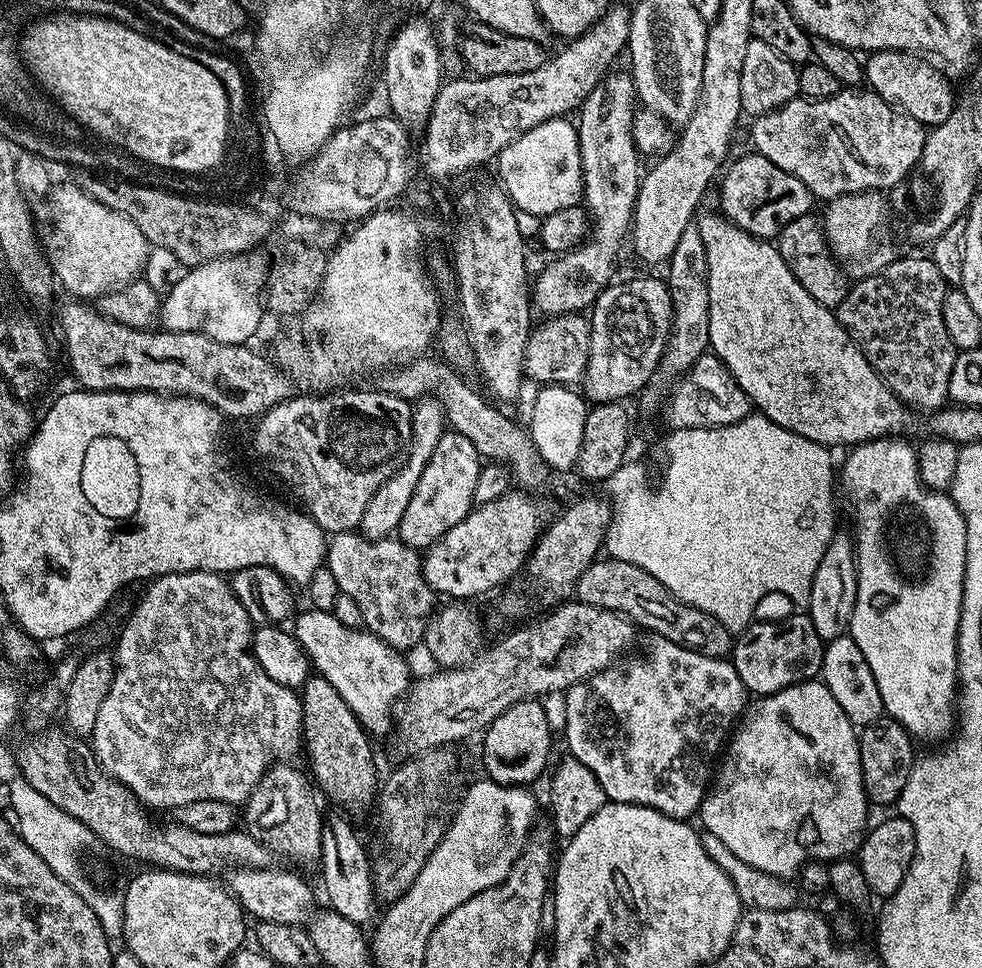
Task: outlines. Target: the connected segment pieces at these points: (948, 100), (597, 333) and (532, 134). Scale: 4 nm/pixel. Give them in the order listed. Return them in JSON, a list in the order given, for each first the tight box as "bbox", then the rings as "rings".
[{"bbox":[863,52,954,126],"rings":[[[873,52],[867,60],[863,65],[867,87],[881,96],[887,104],[925,126],[946,122],[954,107],[952,84],[931,64],[931,59],[910,52]]]},{"bbox":[582,278,672,405],"rings":[[[634,278],[624,284],[610,284],[596,297],[590,314],[589,358],[582,379],[584,399],[593,405],[615,404],[627,401],[627,396],[643,393],[651,381],[648,379],[656,376],[656,367],[660,364],[668,331],[672,328],[672,299],[667,283],[663,279]]]},{"bbox":[499,119,584,218],"rings":[[[571,119],[548,120],[526,130],[501,150],[499,164],[499,183],[523,215],[525,212],[528,216],[545,218],[556,211],[579,205],[584,199],[579,134],[577,125]]]}]

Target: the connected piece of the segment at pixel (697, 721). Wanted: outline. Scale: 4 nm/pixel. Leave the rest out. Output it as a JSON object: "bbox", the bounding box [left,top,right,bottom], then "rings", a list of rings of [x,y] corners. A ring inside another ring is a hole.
{"bbox":[562,634,746,821],"rings":[[[655,634],[645,636],[646,638],[641,642],[640,653],[637,656],[625,655],[623,658],[617,659],[616,663],[611,664],[609,668],[603,668],[590,679],[578,682],[573,688],[568,689],[565,694],[566,724],[562,736],[563,739],[568,739],[567,751],[574,758],[578,758],[583,766],[593,771],[609,801],[618,804],[640,804],[643,808],[658,810],[664,816],[673,816],[676,820],[687,821],[699,813],[700,804],[705,798],[706,789],[710,784],[708,767],[712,764],[712,755],[716,751],[718,751],[717,753],[721,751],[726,737],[733,731],[734,725],[741,719],[742,713],[745,711],[744,696],[746,697],[746,689],[743,682],[738,678],[736,668],[727,659],[704,656],[699,651],[684,647],[681,644],[675,644],[665,637]]]}

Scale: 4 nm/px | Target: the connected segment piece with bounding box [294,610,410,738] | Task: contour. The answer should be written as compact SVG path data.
M307 611L295 617L294 635L306 650L313 669L338 690L367 733L376 738L384 735L396 699L410 688L408 664L400 657L403 655L370 631L342 626L331 612Z

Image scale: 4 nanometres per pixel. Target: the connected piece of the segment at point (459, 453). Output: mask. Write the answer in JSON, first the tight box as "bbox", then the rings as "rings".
{"bbox":[398,430,482,548],"rings":[[[448,430],[448,433],[442,436],[435,441],[430,462],[426,462],[422,478],[418,478],[414,486],[414,498],[410,498],[406,514],[402,514],[398,538],[409,548],[431,548],[451,528],[458,526],[458,522],[466,519],[474,507],[475,486],[482,467],[482,457],[474,442],[470,442],[470,438],[466,438],[461,432]]]}

